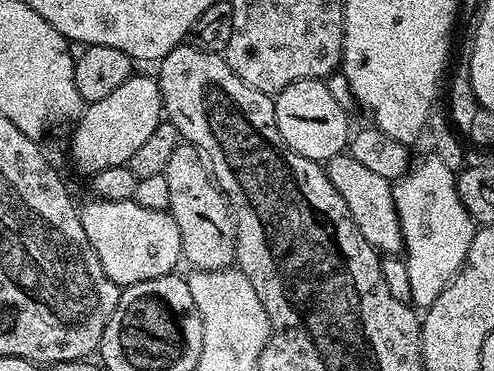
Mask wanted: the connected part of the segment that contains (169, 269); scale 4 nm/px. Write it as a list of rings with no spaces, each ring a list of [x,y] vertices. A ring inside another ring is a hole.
[[[93,198],[93,203],[88,203],[79,208],[82,229],[86,229],[86,237],[98,253],[98,261],[102,261],[102,269],[106,269],[106,277],[114,281],[116,286],[123,289],[141,283],[157,279],[163,275],[171,275],[177,270],[176,266],[182,263],[180,249],[180,234],[174,217],[168,211],[158,209],[146,209],[136,203],[135,198],[128,200],[104,200]]]

